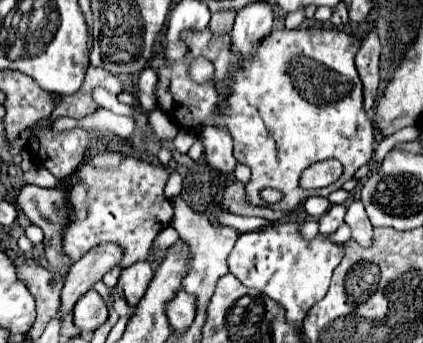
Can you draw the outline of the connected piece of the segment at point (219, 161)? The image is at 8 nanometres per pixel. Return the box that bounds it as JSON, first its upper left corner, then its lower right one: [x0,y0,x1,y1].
[197,126,237,174]

